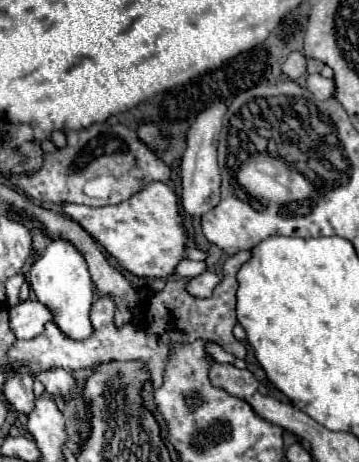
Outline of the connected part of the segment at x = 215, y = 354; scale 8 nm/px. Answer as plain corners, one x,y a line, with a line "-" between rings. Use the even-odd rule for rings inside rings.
206,342
206,350
210,352
210,356
216,360
216,362
228,362
228,364
232,364
236,358
232,356
232,354
228,354
228,352
224,352
216,342

